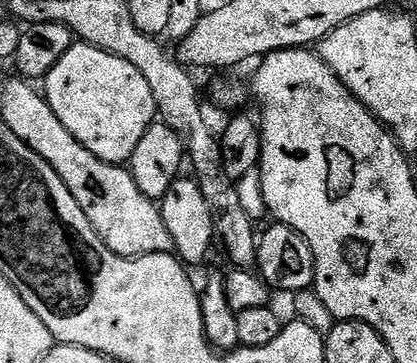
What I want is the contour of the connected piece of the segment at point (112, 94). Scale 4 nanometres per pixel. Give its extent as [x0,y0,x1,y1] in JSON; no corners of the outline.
[44,41,159,166]

